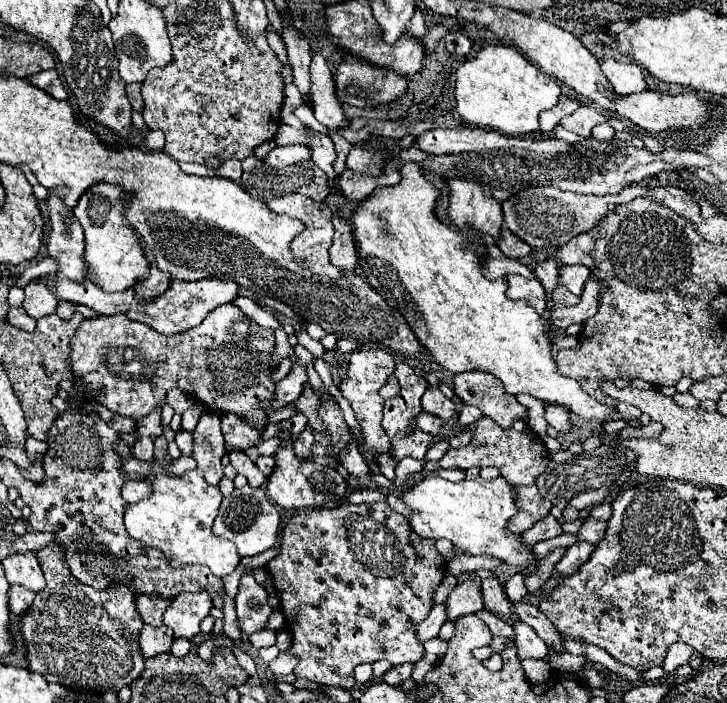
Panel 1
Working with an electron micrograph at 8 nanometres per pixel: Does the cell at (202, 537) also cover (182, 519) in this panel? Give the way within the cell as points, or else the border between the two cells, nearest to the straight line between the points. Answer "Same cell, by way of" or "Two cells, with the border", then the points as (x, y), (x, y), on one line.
Same cell, by way of (188, 534)

